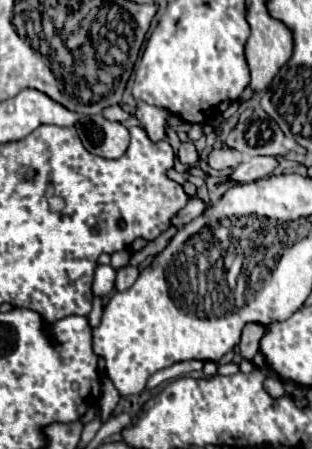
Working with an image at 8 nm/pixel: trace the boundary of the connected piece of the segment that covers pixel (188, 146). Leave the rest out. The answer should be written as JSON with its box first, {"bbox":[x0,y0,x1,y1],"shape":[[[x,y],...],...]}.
{"bbox":[178,142,198,166],"shape":[[[184,142],[184,144],[180,146],[180,150],[178,150],[178,160],[180,160],[182,164],[190,164],[190,166],[198,164],[198,152],[196,152],[196,148],[194,148],[192,142]]]}

